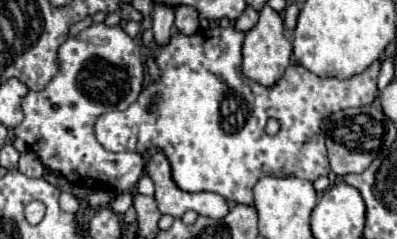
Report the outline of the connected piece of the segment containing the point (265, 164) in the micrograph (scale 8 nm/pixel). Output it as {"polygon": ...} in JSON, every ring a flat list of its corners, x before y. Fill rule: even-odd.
{"polygon":[[233,26,215,28,215,38,209,42,203,34,183,36,175,32,167,46,157,48,157,66,159,66,159,80,149,82,143,88,137,102,131,104,125,112,107,112,95,124,97,140,111,152,139,152,145,154,149,148,159,148,173,172,173,182,185,192,215,192,229,202,253,206,253,186,263,176,297,176,309,182,315,182,319,176,329,174,329,160,323,142,317,142,317,124,323,116,339,112,351,106,369,106,377,98,377,76,379,76,379,62,373,62,363,74,357,74,349,80,337,78,319,78,305,70,303,66,295,64,289,66,281,82,273,88,263,88,261,84,249,80,241,72,241,44,243,34,237,32],[153,96,159,96,157,108,147,112,147,104],[267,118,279,118,281,130,275,136,265,134]]}

